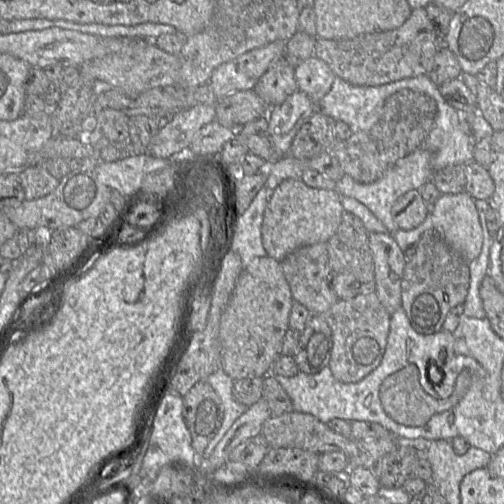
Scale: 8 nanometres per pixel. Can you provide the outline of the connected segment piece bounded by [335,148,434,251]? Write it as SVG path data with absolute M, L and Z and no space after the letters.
M418 148L403 159L399 160L375 182L369 184L359 183L349 175L344 175L336 181L335 190L341 196L354 198L364 204L383 223L387 231L397 242L400 249L405 251L410 245L417 245L421 235L427 229L432 228L431 214L429 213L418 227L405 231L398 229L393 222L391 215L392 207L401 195L413 189L420 190L425 183L432 181L433 175L434 171L431 167L430 153L423 148Z

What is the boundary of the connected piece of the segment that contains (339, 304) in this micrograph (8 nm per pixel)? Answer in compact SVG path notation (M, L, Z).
M375 291L351 299L339 299L321 315L332 332L332 351L328 367L334 378L344 384L357 383L380 364L390 329L390 317Z

